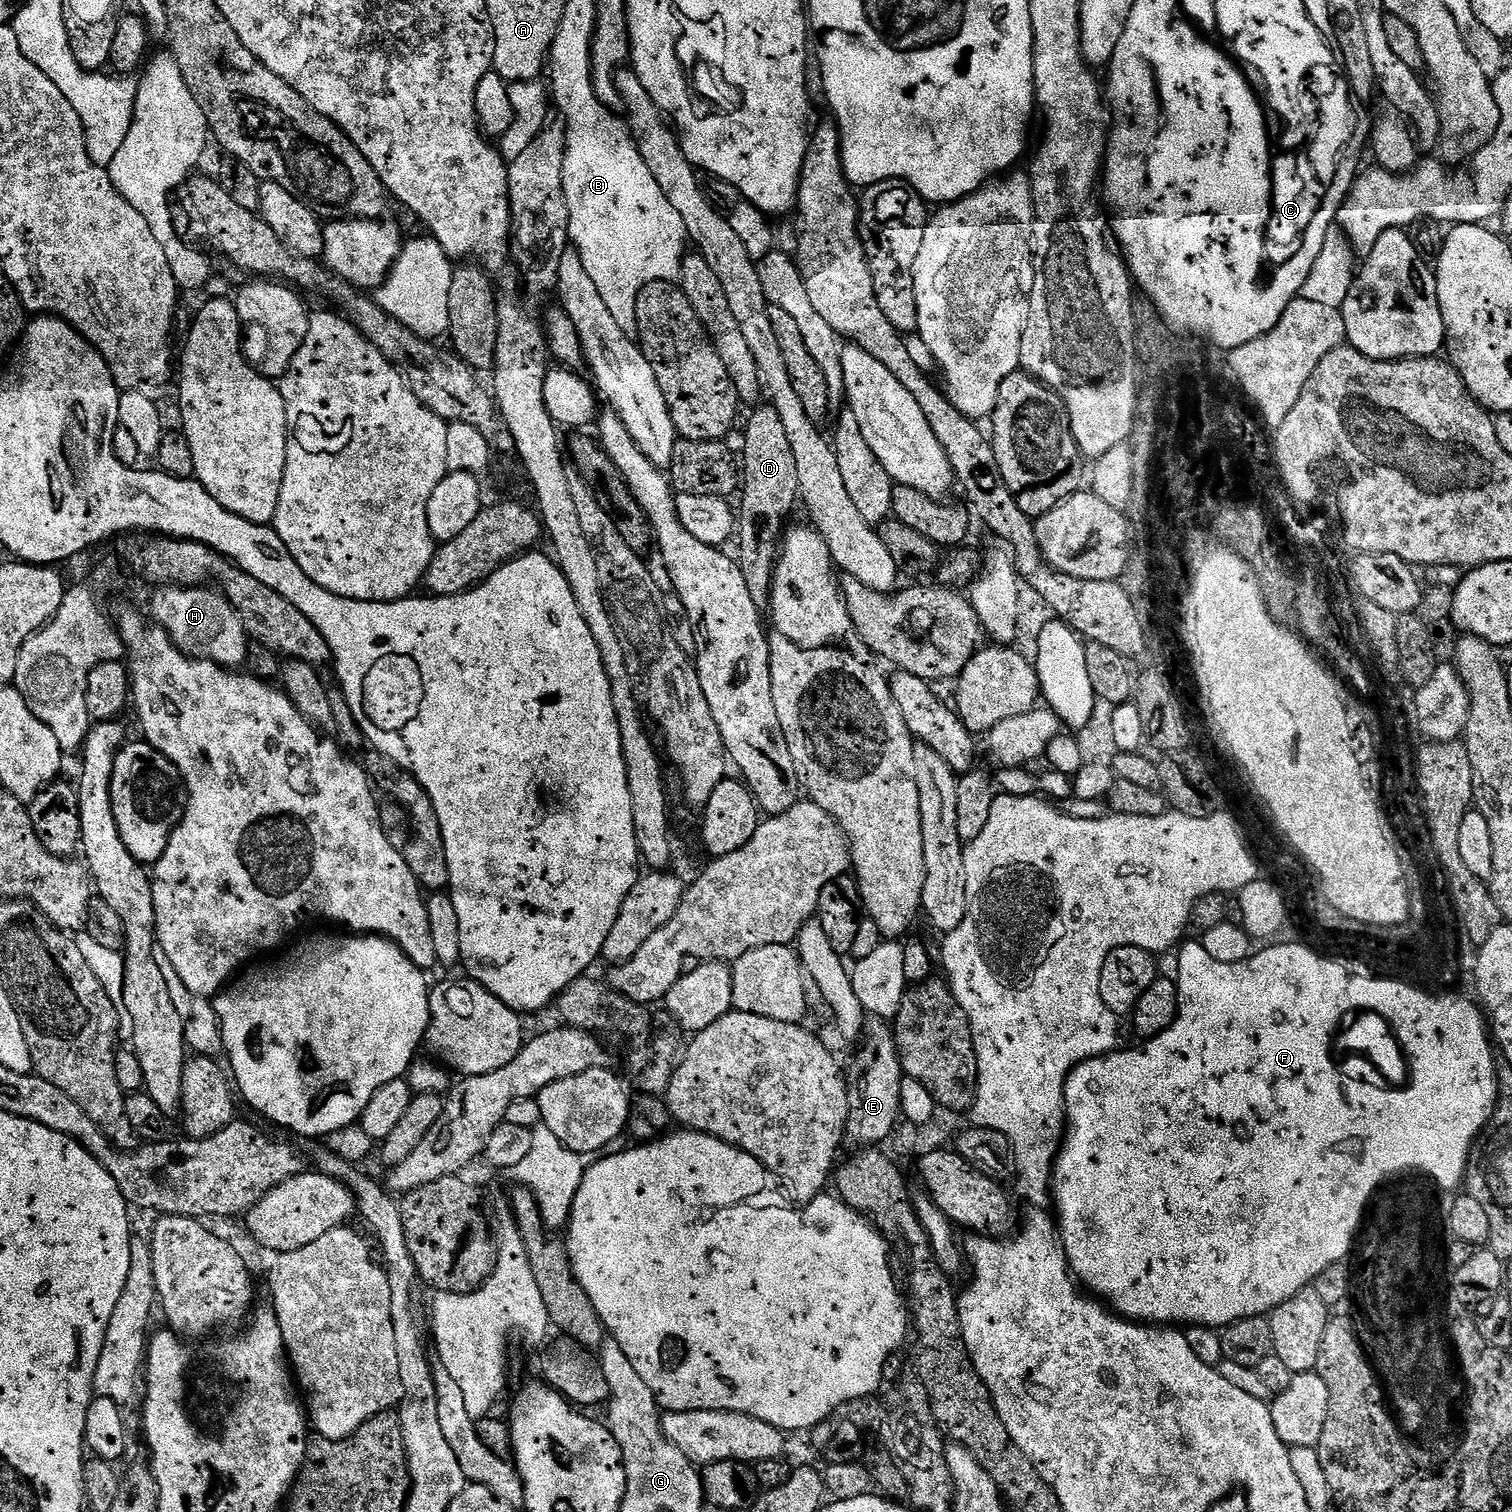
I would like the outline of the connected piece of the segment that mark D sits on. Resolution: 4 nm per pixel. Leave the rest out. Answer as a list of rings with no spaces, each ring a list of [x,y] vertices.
[[[762,404],[755,407],[744,432],[741,469],[742,481],[740,490],[740,506],[736,527],[738,554],[736,561],[742,570],[746,586],[749,587],[750,598],[754,606],[761,612],[771,607],[773,574],[786,522],[794,504],[798,502],[800,487],[798,486],[798,466],[795,465],[794,450],[791,449],[783,427],[782,418],[775,407]]]

